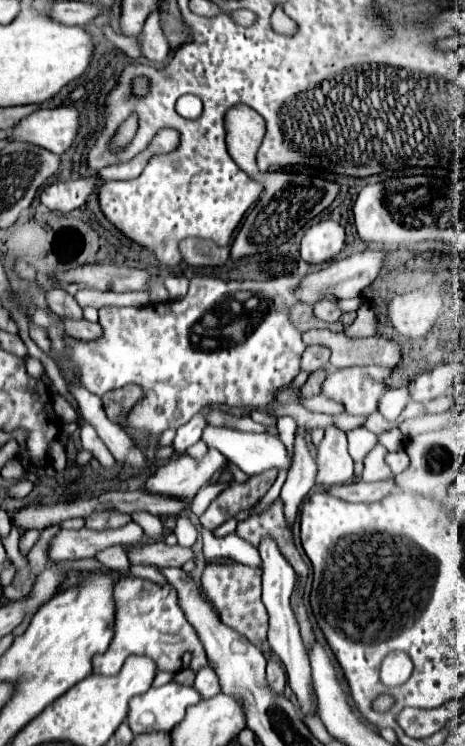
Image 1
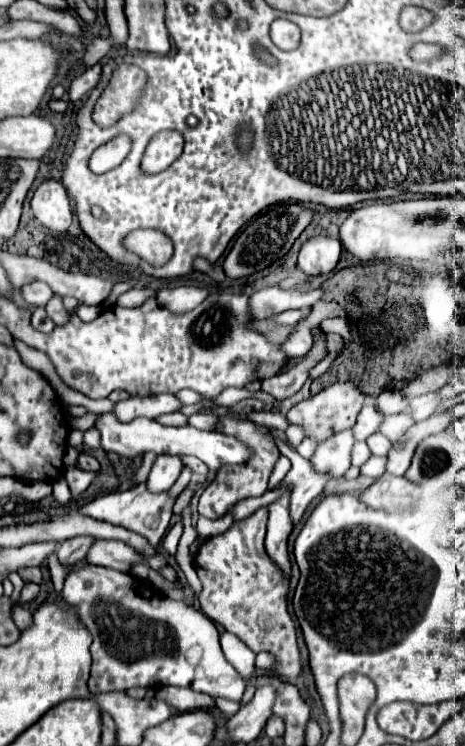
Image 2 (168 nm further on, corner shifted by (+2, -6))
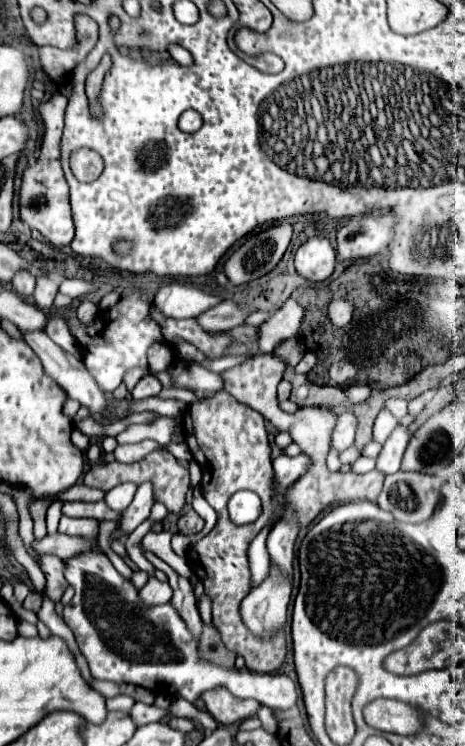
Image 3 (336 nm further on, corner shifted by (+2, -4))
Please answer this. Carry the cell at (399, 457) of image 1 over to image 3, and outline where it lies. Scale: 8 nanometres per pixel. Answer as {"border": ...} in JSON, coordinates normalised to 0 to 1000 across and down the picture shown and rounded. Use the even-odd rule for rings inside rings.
{"border":[[[862,570],[854,572],[841,586],[828,591],[815,613],[811,613],[811,629],[819,634],[854,634],[858,626],[862,626],[862,615],[867,615],[867,607],[871,607],[871,599],[875,599],[875,591],[884,588],[884,580],[880,580],[880,572]]]}

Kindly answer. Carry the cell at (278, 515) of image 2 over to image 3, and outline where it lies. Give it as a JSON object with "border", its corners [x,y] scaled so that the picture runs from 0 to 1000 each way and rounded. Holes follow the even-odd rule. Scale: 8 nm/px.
{"border":[[[583,752],[583,763],[570,779],[544,787],[518,808],[527,838],[557,854],[583,854],[591,843],[613,838],[622,798],[626,779],[617,779],[617,773],[609,773],[609,768],[600,768]]]}

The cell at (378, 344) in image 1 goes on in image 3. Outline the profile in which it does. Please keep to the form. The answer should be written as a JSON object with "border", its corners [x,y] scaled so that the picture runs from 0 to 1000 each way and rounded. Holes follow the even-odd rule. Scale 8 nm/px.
{"border":[[[617,401],[613,409],[578,425],[578,430],[557,436],[557,471],[583,473],[609,454],[639,452],[652,425],[652,412],[639,403]]]}

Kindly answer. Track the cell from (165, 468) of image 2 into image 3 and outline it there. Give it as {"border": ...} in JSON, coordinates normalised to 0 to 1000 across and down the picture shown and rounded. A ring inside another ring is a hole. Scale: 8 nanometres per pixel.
{"border":[[[312,645],[312,647],[303,647],[303,650],[295,653],[295,661],[290,661],[282,677],[269,682],[256,706],[260,706],[265,712],[273,712],[273,714],[286,714],[290,706],[303,704],[303,701],[320,693],[329,674],[333,674],[329,650]]]}

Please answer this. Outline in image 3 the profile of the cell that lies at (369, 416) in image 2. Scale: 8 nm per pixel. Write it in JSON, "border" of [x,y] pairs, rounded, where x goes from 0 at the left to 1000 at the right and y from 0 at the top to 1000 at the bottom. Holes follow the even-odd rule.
{"border":[[[759,554],[729,556],[725,572],[720,572],[716,586],[712,586],[712,597],[725,605],[742,605],[763,591],[763,578],[768,578],[768,559]]]}

